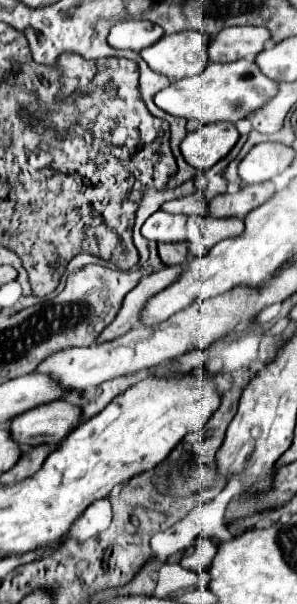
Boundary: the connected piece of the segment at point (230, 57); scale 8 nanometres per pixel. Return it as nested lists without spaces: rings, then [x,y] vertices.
[[[227,27],[211,41],[209,59],[213,63],[233,63],[239,59],[255,61],[269,39],[267,27]]]

